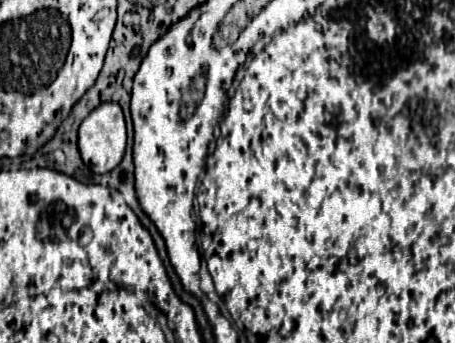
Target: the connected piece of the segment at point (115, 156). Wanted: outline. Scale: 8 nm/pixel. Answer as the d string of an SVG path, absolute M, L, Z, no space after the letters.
M113 102L101 104L79 126L79 152L81 152L83 162L95 174L107 174L113 168L117 168L125 154L125 144L127 144L125 120L123 120L123 112L119 104L113 104Z

